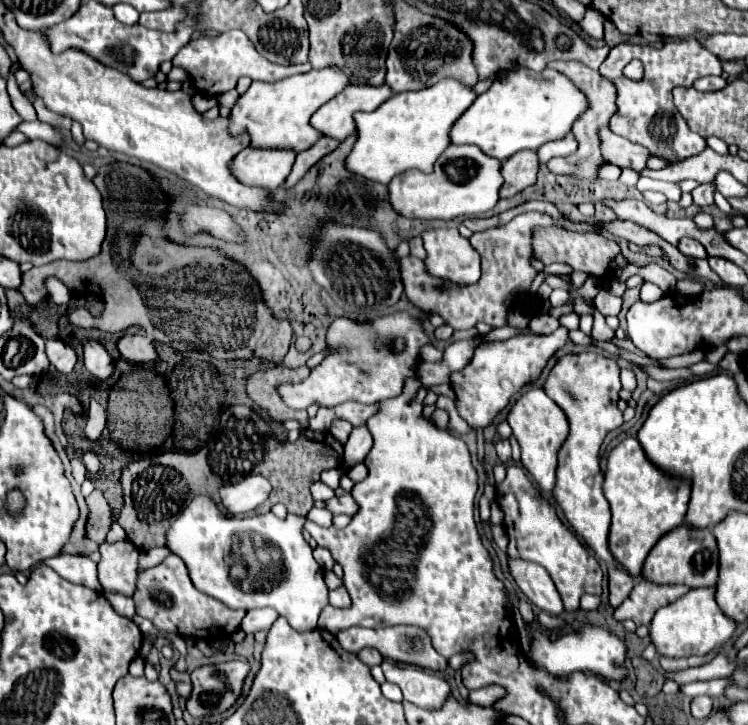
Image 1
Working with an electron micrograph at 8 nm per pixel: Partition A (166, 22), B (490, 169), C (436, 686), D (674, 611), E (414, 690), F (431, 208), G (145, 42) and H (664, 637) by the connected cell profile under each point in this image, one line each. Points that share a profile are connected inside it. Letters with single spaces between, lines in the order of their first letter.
A
B F
C E
D H
G

